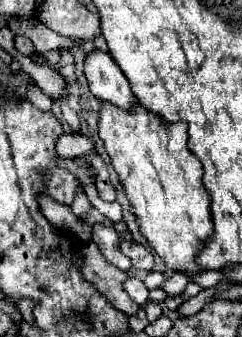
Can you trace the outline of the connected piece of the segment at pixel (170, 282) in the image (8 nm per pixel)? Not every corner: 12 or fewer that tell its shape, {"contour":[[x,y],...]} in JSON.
{"contour":[[174,272],[160,288],[173,298],[185,290],[186,274]]}

